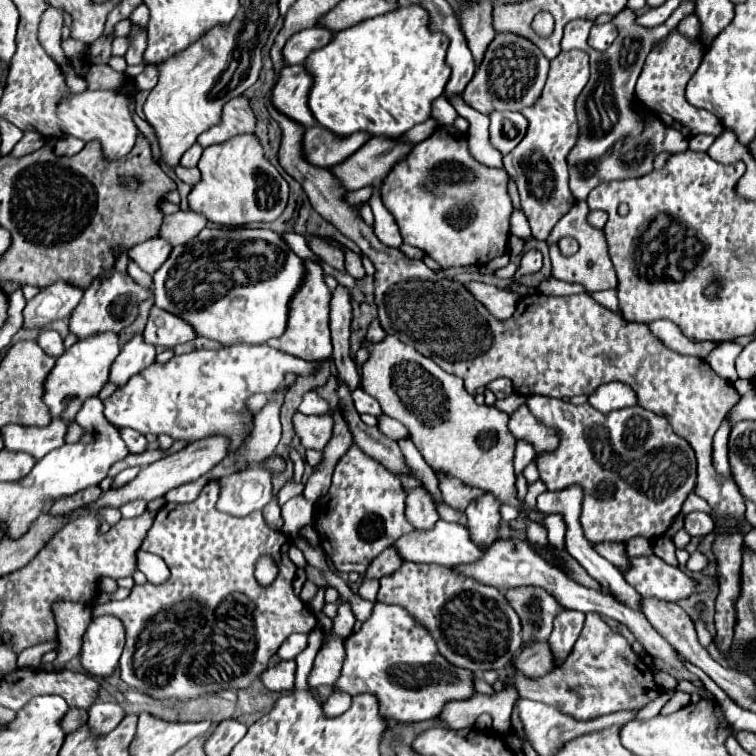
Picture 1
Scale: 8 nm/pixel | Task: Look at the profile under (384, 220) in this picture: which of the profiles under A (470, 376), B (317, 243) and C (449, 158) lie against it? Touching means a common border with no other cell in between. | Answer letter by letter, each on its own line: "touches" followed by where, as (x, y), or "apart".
A: touches (381, 241)
B: apart
C: touches (392, 215)

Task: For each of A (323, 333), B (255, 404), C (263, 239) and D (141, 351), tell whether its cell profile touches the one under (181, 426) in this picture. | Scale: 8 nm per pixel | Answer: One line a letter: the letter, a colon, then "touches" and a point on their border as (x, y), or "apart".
A: touches (291, 354)
B: touches (250, 396)
C: touches (244, 343)
D: touches (137, 373)

